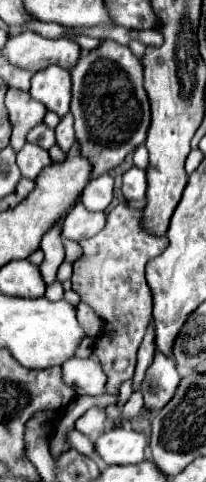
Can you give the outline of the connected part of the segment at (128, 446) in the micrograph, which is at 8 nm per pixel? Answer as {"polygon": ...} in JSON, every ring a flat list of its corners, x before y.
{"polygon":[[128,428,106,430,94,440,94,452,106,464,138,464,146,460,148,438]]}

